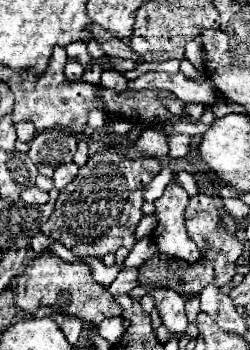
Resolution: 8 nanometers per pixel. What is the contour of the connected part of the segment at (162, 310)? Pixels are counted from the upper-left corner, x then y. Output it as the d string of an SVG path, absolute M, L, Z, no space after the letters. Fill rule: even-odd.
M166 288L148 290L148 296L154 298L154 308L160 314L162 326L168 328L170 334L182 334L188 326L188 318L184 314L184 298Z

